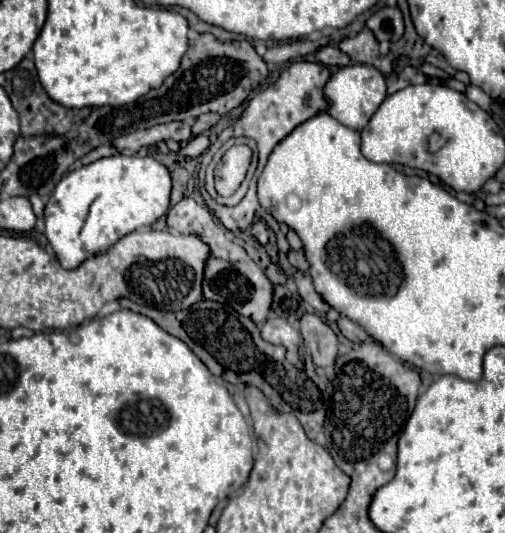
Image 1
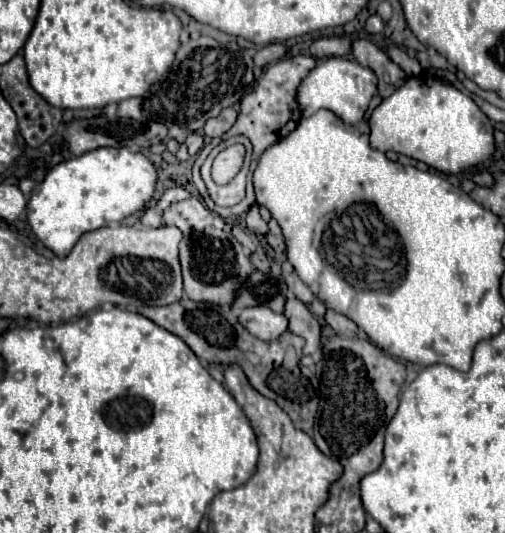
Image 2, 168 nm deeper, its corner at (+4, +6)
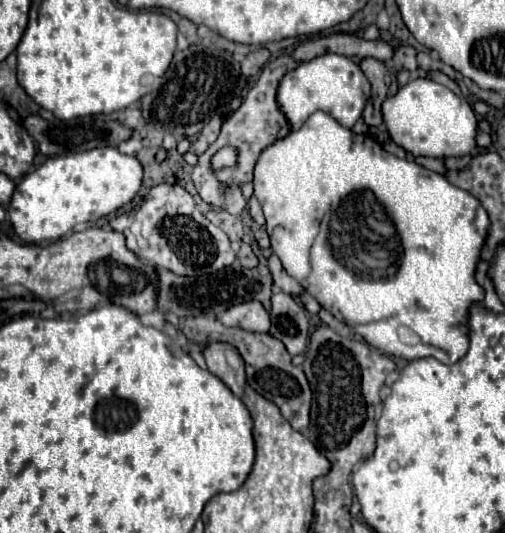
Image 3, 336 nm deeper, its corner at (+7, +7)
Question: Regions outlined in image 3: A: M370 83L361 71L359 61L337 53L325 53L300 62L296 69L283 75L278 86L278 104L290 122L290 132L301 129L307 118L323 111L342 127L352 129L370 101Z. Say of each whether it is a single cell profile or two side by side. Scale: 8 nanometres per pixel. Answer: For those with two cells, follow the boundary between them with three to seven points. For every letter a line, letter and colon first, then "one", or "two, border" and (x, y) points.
A: one

